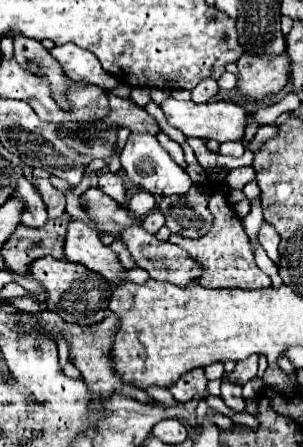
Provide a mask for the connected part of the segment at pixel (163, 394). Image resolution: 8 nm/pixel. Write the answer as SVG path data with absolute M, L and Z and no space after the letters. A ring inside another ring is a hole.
M148 387L145 391L151 395L155 401L159 403L163 403L166 406L173 406L177 404L174 400L172 394L170 393L168 388L161 388L161 387Z

